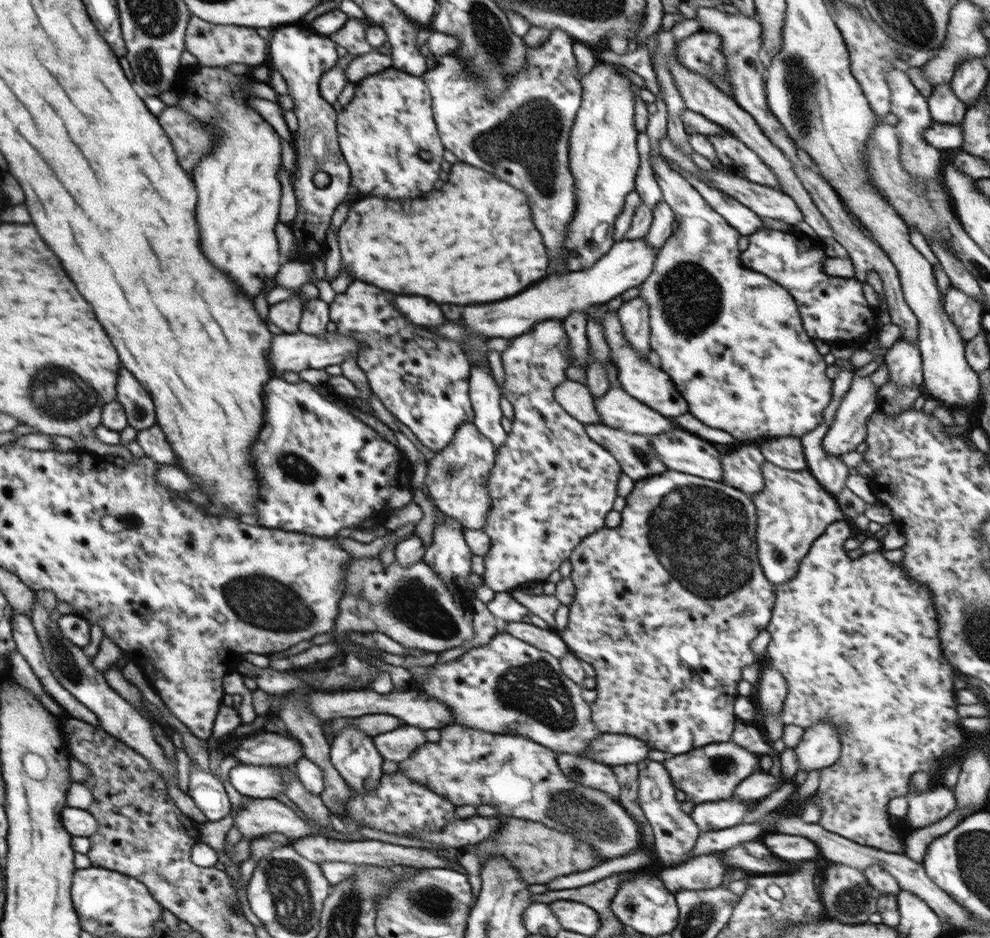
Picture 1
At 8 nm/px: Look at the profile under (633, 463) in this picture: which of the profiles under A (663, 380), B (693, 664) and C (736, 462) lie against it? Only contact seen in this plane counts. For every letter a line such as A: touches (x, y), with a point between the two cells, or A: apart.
A: apart
B: touches (651, 474)
C: apart

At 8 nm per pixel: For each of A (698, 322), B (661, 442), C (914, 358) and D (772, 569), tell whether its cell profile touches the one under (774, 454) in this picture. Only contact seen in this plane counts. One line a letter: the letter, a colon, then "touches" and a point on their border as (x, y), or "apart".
A: touches (785, 435)
B: apart
C: apart
D: touches (784, 467)

